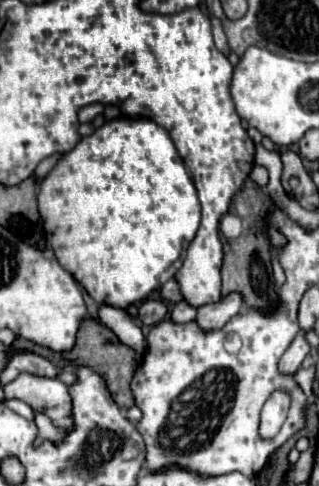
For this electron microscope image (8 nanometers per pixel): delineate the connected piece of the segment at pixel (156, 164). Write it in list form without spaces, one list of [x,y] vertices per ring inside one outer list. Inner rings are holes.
[[[146,117],[112,119],[92,135],[82,137],[72,151],[58,159],[40,183],[38,209],[58,263],[76,277],[96,303],[108,303],[120,309],[144,301],[174,277],[174,263],[200,227],[196,187],[168,133]]]

